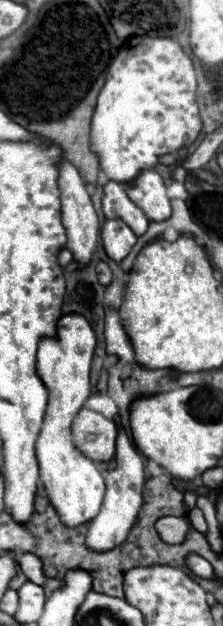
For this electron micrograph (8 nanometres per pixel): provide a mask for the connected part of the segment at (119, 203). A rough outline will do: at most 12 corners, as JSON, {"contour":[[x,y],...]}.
{"contour":[[119,182],[103,186],[105,218],[119,218],[137,236],[147,216],[129,200]]}

